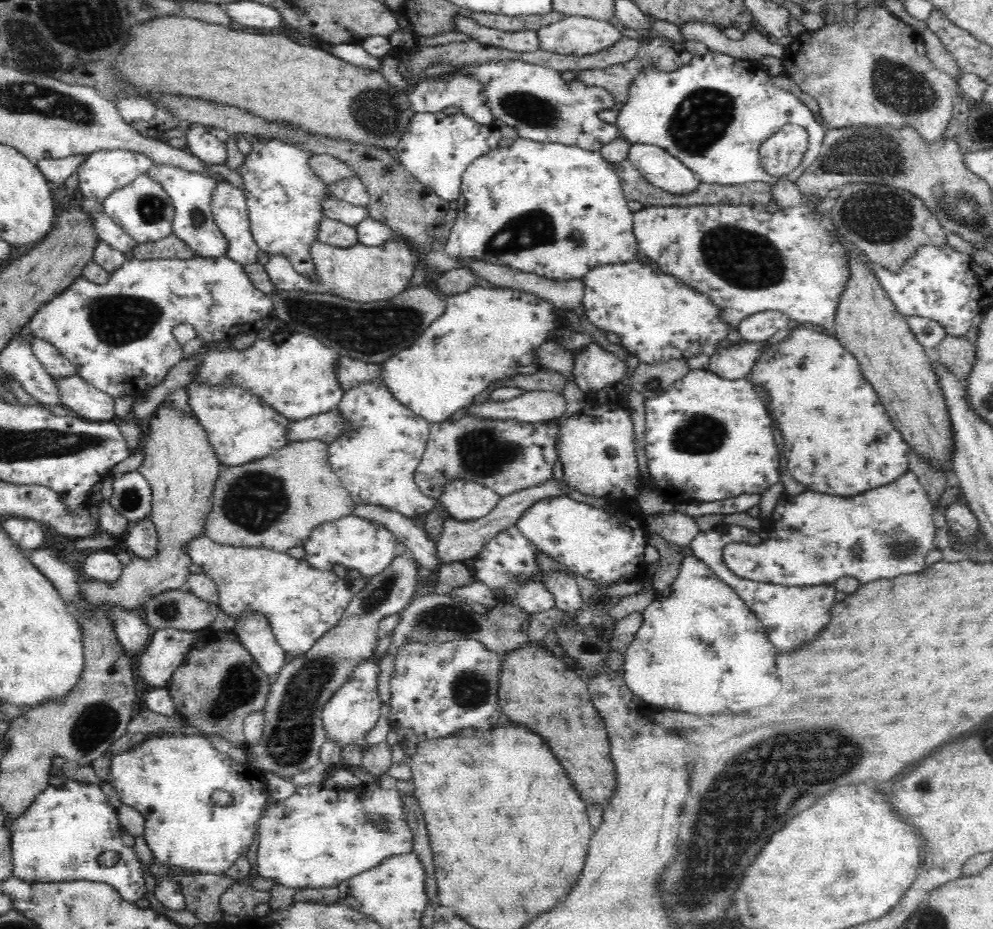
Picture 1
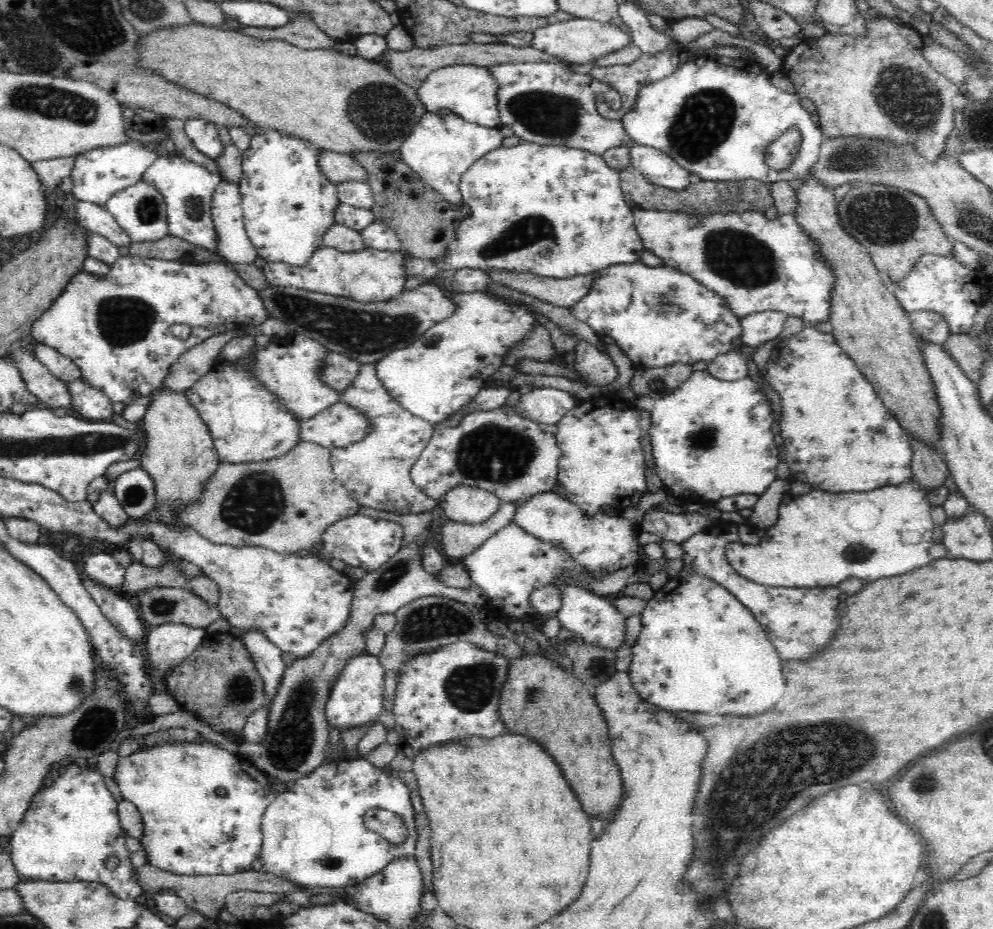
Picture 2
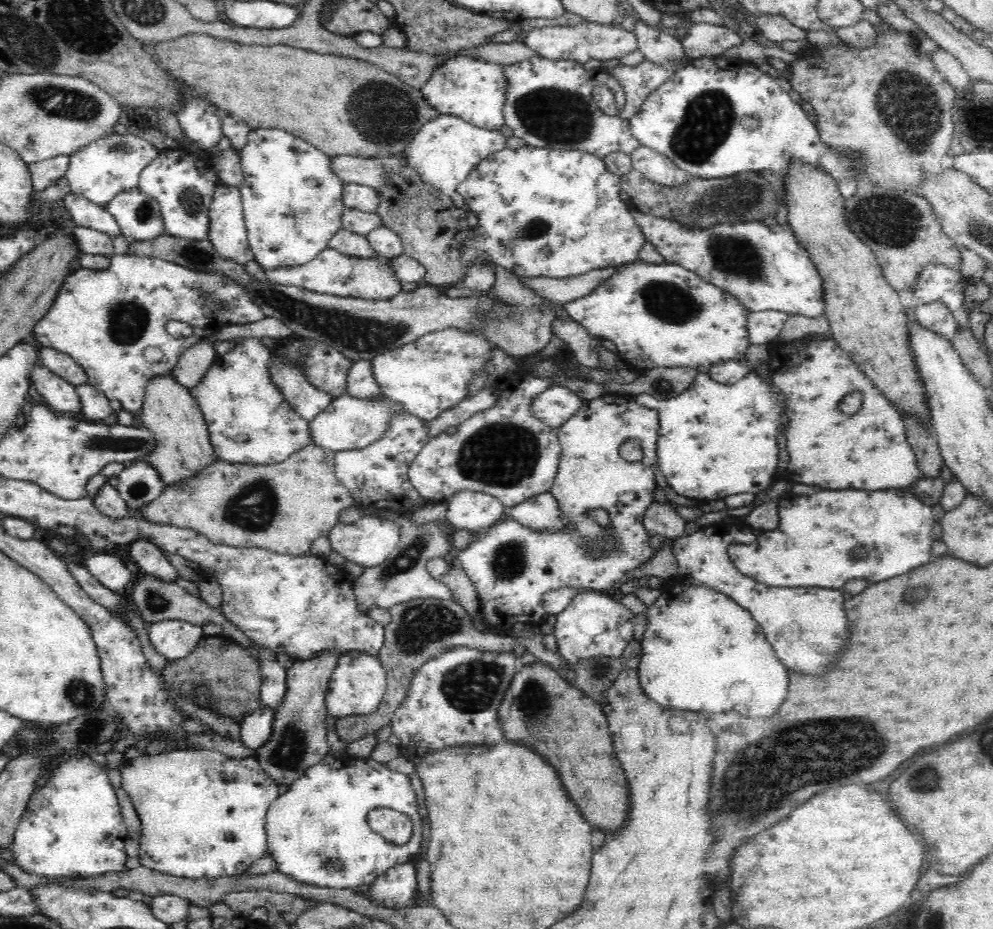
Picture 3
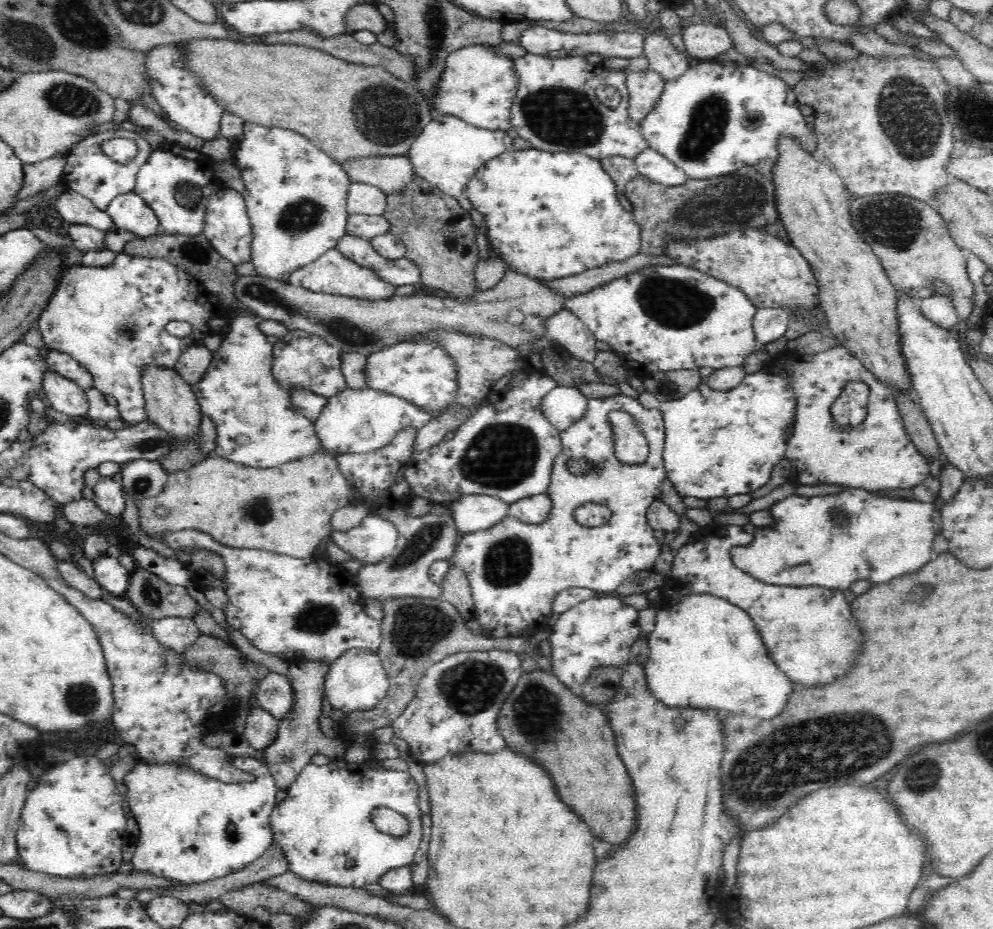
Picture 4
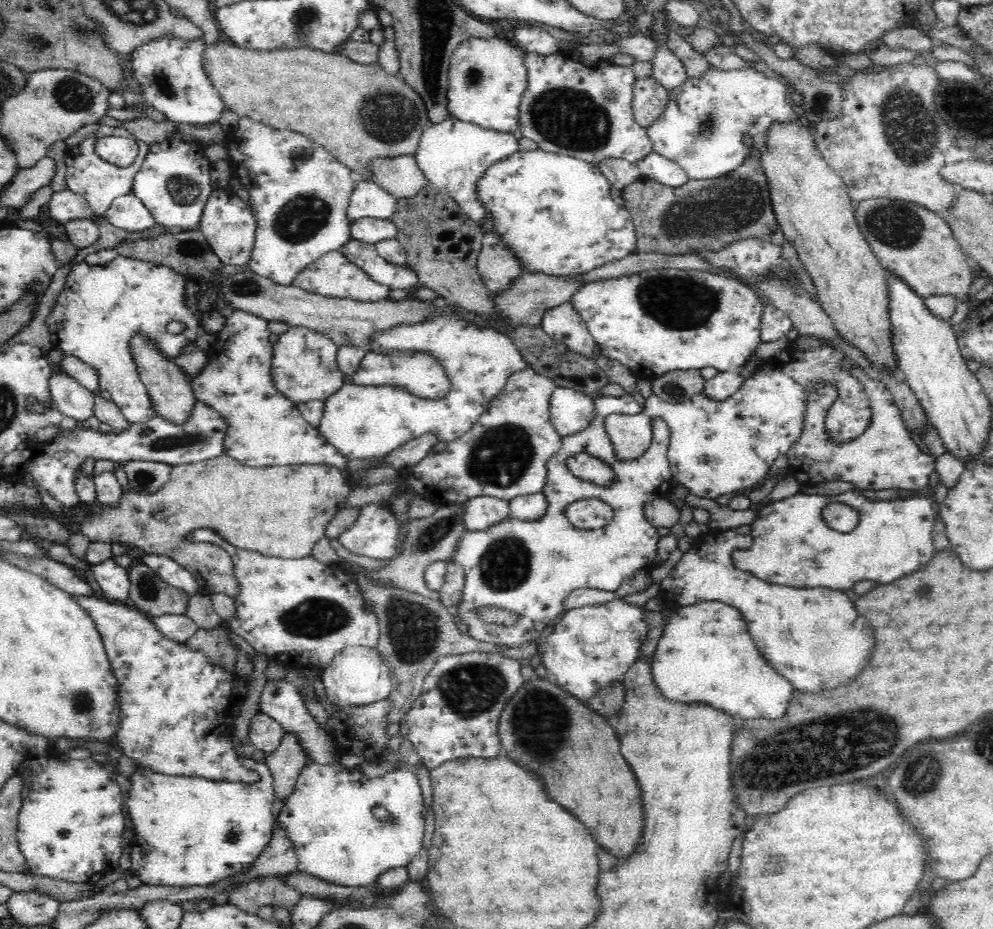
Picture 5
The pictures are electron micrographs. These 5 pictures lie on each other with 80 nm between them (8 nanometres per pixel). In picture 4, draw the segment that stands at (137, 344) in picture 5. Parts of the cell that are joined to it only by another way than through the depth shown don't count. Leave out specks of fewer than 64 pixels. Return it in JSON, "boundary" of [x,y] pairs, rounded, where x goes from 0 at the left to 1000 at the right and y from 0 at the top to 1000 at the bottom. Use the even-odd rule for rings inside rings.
{"boundary":[[[154,392],[146,393],[143,405],[144,421],[146,424],[148,450],[161,461],[168,463],[174,471],[178,471],[178,481],[162,497],[164,503],[171,509],[175,506],[189,504],[198,496],[202,496],[201,483],[193,479],[191,474],[197,465],[201,465],[202,437],[198,426],[176,396],[161,395]]]}

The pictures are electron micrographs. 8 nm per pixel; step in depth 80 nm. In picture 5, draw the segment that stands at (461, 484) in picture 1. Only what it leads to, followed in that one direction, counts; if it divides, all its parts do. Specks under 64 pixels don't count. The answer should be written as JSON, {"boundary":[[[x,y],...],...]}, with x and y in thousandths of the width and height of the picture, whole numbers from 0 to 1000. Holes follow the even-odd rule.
{"boundary":[[[480,534],[468,543],[466,563],[471,571],[484,572],[514,558],[513,539],[494,534]]]}

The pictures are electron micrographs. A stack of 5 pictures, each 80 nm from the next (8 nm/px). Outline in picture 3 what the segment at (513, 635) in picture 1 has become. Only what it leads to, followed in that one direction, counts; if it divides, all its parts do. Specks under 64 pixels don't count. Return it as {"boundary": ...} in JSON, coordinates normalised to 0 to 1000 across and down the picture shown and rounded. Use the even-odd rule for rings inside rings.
{"boundary":[[[417,645],[405,650],[397,650],[391,654],[394,668],[387,674],[388,691],[380,706],[389,720],[390,744],[374,769],[353,770],[341,773],[337,785],[342,798],[351,801],[383,787],[394,777],[401,766],[401,761],[412,746],[418,723],[429,713],[441,708],[444,704],[459,696],[484,699],[489,702],[518,702],[522,688],[514,682],[499,682],[483,679],[475,671],[476,666],[467,653],[454,645]]]}

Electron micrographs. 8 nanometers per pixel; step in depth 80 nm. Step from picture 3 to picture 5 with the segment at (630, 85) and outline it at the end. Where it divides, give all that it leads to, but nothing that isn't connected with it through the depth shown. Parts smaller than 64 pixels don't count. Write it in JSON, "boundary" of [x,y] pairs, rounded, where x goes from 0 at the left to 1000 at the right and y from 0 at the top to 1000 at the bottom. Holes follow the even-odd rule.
{"boundary":[[[659,83],[642,85],[637,97],[637,117],[641,133],[652,141],[671,118],[675,102]]]}

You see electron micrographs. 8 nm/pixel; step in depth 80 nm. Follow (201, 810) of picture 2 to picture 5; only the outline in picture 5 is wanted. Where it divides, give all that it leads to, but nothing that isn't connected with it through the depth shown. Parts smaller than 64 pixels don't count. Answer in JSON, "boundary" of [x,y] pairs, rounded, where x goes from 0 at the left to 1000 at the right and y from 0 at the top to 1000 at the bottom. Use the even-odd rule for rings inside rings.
{"boundary":[[[241,815],[246,828],[258,830],[262,839],[250,843],[165,834],[140,825],[133,830],[133,848],[127,854],[126,873],[133,884],[134,909],[132,946],[153,954],[208,955],[248,936],[272,909],[276,889],[274,865],[276,844],[271,825],[252,816]]]}

